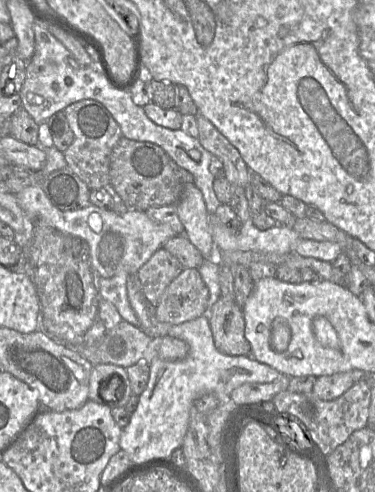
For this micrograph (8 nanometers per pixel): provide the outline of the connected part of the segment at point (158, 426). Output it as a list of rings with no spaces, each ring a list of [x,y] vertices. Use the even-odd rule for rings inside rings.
[[[147,300],[146,304],[151,314],[151,323],[155,327],[155,336],[150,337],[169,336],[177,338],[188,344],[189,351],[183,360],[153,360],[149,364],[150,377],[147,387],[139,395],[137,408],[132,413],[128,425],[122,428],[119,439],[120,449],[129,455],[131,462],[142,462],[155,457],[170,459],[172,452],[182,447],[188,430],[190,409],[199,397],[214,394],[219,399],[220,404],[222,400],[229,399],[231,392],[244,383],[269,383],[281,375],[276,369],[257,361],[251,355],[231,356],[220,352],[214,344],[209,320],[205,315],[182,324],[173,325],[157,321],[154,316],[154,308]]]

